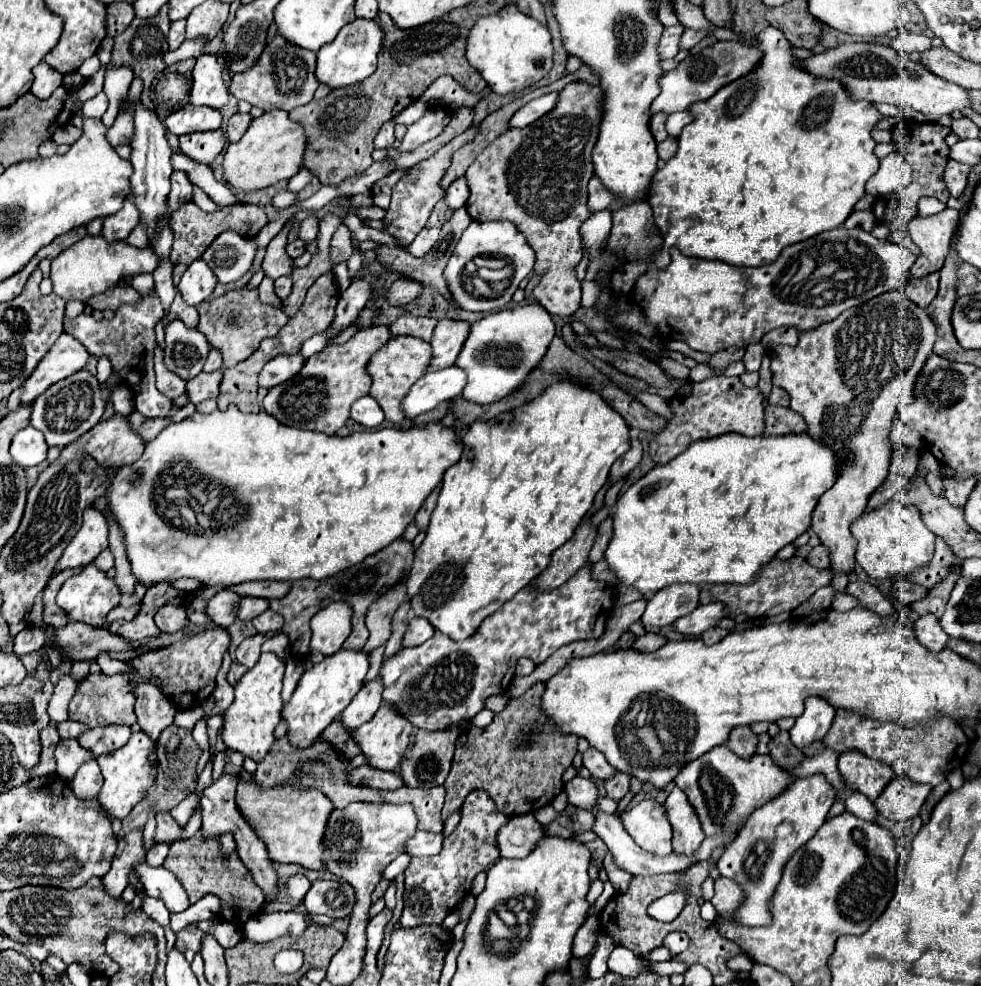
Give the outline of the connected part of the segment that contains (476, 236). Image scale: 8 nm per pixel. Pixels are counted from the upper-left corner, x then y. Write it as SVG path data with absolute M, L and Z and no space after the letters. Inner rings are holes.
M474 220L474 222L464 230L464 234L462 234L462 238L460 238L460 242L458 242L458 246L456 246L456 250L454 250L454 254L452 254L450 262L448 262L448 266L446 266L446 270L444 270L444 278L446 278L446 282L448 282L448 286L450 286L452 298L456 300L456 304L458 304L462 310L470 310L470 312L492 312L492 310L504 308L504 306L512 300L512 294L514 294L514 290L518 288L518 284L532 272L534 262L536 262L536 256L534 256L532 246L528 244L528 240L524 238L524 234L522 234L512 222L508 222L508 220L476 222L476 220ZM482 254L502 254L502 256L506 256L506 258L510 260L510 264L512 264L512 268L514 268L514 276L512 276L510 286L508 286L498 298L476 298L476 296L472 296L472 294L464 288L464 284L462 284L462 272L464 272L466 264L468 264L470 260L474 260L476 256L482 256Z

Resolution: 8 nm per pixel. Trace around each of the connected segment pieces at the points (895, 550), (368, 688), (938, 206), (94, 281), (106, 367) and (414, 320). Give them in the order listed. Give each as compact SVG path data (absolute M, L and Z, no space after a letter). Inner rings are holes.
M896 500L872 514L862 514L852 524L856 544L856 562L874 580L908 580L918 568L924 568L934 556L936 534L930 532L914 506L904 506Z
M378 678L374 682L364 684L360 688L360 692L354 696L354 700L348 704L348 708L342 712L342 716L340 716L342 726L348 732L354 732L358 726L368 722L382 704L380 694L382 694L382 686L380 686Z
M922 198L918 202L918 214L916 216L932 216L932 214L938 214L940 210L944 210L944 208L946 208L946 204L942 204L936 198Z
M84 236L80 242L64 250L52 260L52 284L54 294L64 300L82 300L86 302L90 296L102 294L110 286L116 286L126 276L136 276L142 272L152 274L160 264L158 254L152 248L134 248L126 242L104 242L102 236Z
M100 358L100 360L98 360L98 374L96 374L98 382L104 386L104 384L110 380L110 376L112 376L110 360L108 360L108 358Z
M404 314L398 320L394 320L388 330L390 334L398 336L398 334L408 334L408 336L418 336L422 340L428 340L432 336L432 330L436 326L434 318L422 318L422 316L412 316L412 314Z

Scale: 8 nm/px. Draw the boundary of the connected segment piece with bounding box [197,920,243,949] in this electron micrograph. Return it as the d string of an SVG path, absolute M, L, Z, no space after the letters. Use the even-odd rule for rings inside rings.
M212 920L200 921L197 927L203 932L213 934L224 949L234 947L243 937L240 928L226 921L221 921L214 926Z

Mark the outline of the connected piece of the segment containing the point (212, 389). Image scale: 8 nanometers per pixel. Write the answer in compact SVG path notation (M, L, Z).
M202 372L200 376L188 380L186 384L186 396L192 404L200 404L206 398L216 398L220 394L220 372Z

